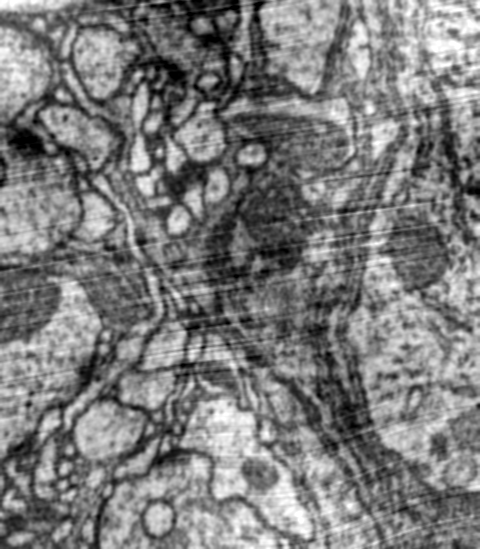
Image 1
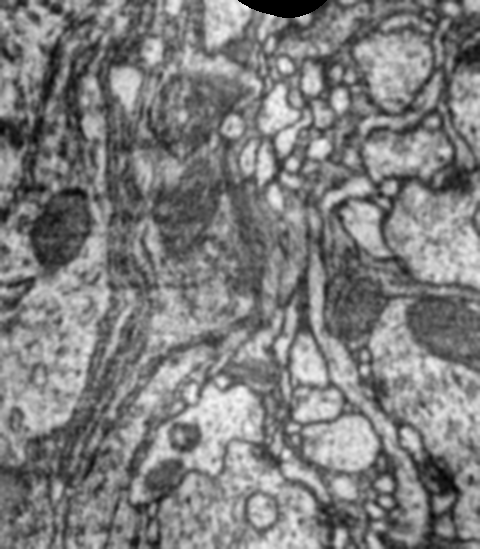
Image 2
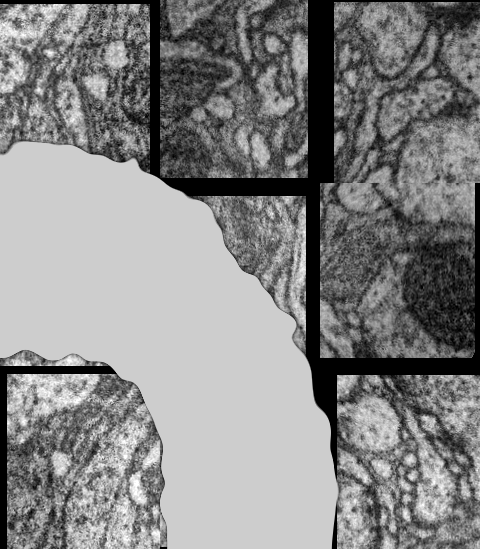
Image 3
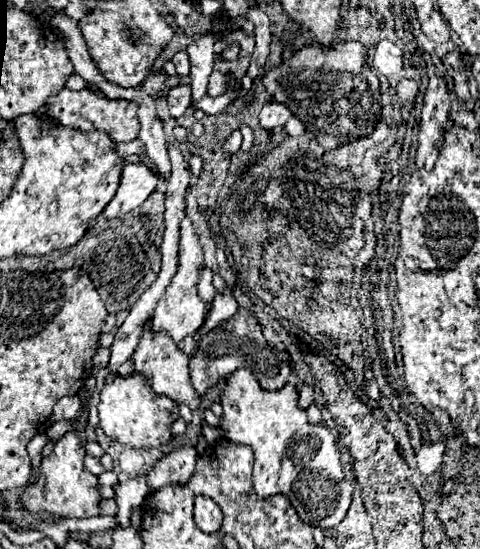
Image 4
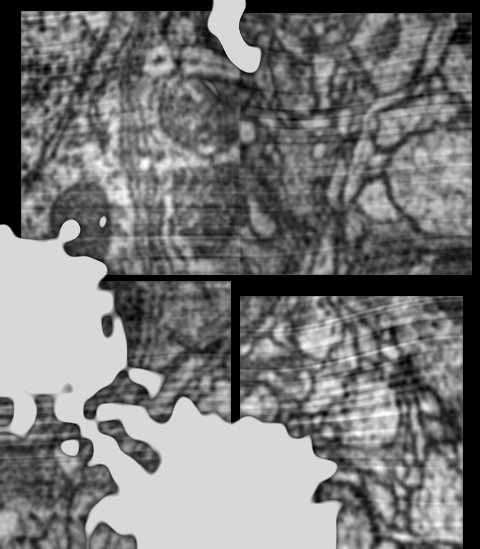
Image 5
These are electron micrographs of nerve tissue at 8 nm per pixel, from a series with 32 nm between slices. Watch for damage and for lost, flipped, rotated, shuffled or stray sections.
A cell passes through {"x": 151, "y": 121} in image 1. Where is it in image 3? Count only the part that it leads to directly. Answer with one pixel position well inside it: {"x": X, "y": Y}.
{"x": 341, "y": 101}

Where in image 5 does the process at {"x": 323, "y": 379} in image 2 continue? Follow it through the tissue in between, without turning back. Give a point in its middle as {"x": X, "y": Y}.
{"x": 320, "y": 332}

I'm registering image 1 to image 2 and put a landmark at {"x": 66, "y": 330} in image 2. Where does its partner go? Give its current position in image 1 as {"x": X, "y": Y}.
{"x": 390, "y": 356}

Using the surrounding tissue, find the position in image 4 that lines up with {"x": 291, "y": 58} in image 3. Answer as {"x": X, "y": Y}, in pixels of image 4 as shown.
{"x": 211, "y": 65}

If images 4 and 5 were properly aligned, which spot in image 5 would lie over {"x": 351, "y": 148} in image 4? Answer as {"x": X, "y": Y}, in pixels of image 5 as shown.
{"x": 186, "y": 148}

